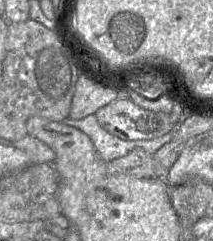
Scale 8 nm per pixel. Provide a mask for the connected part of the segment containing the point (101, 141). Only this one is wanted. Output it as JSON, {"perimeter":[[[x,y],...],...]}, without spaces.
{"perimeter":[[[95,114],[78,120],[67,117],[62,122],[85,133],[91,139],[100,158],[106,162],[123,157],[135,148],[141,148],[154,155],[163,145],[173,139],[173,131],[171,131],[152,140],[122,140],[104,130],[99,125]]]}

